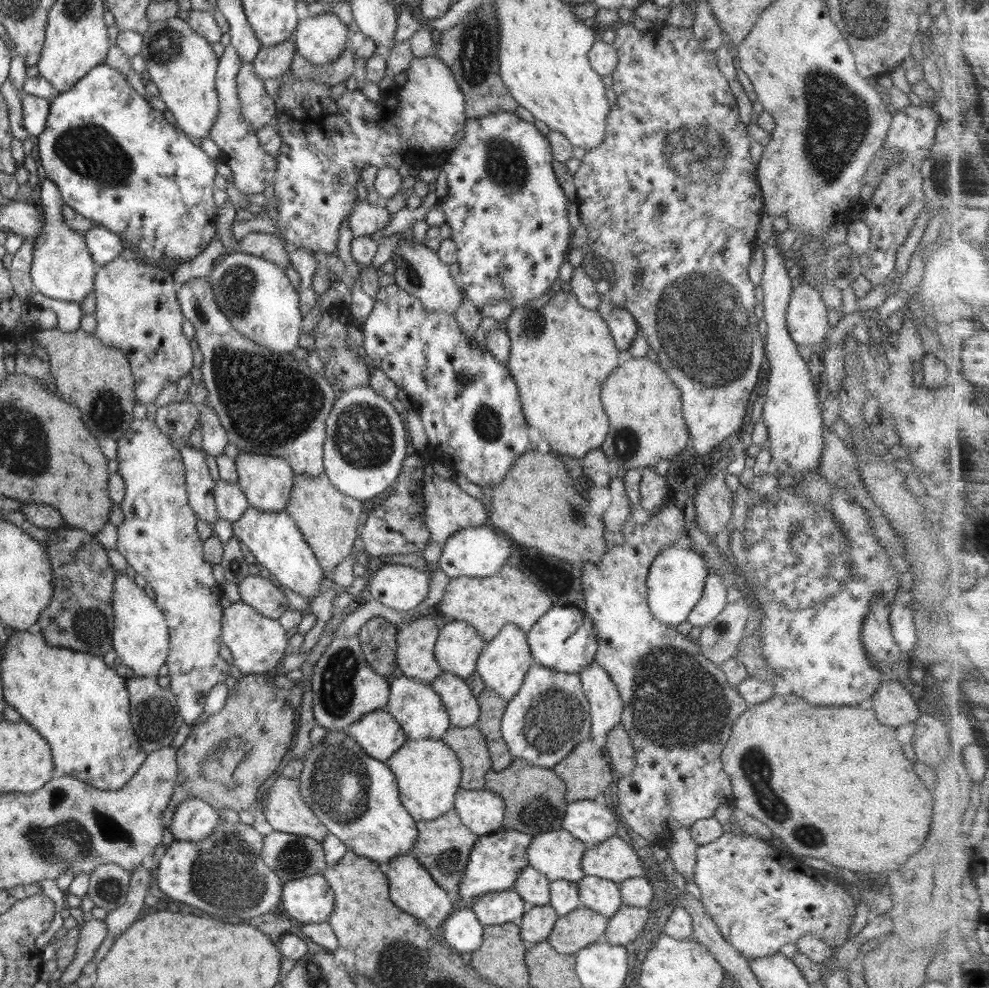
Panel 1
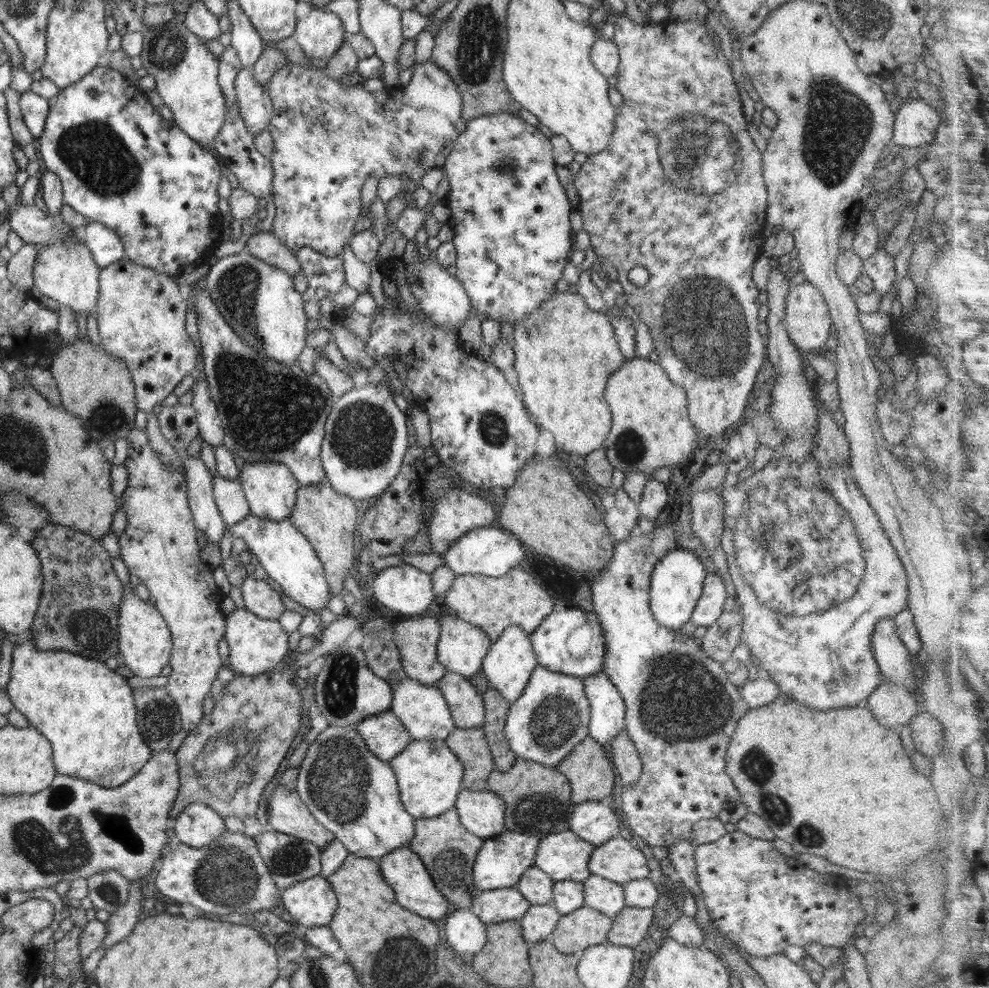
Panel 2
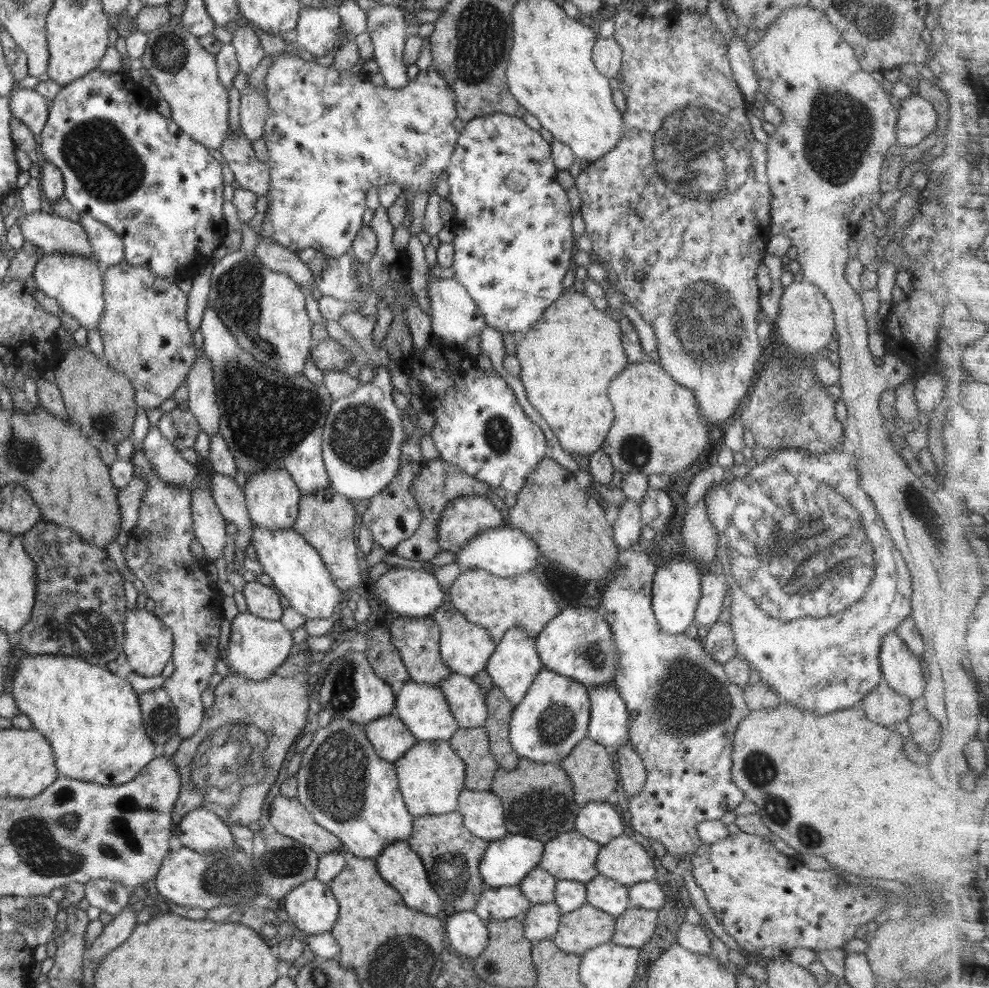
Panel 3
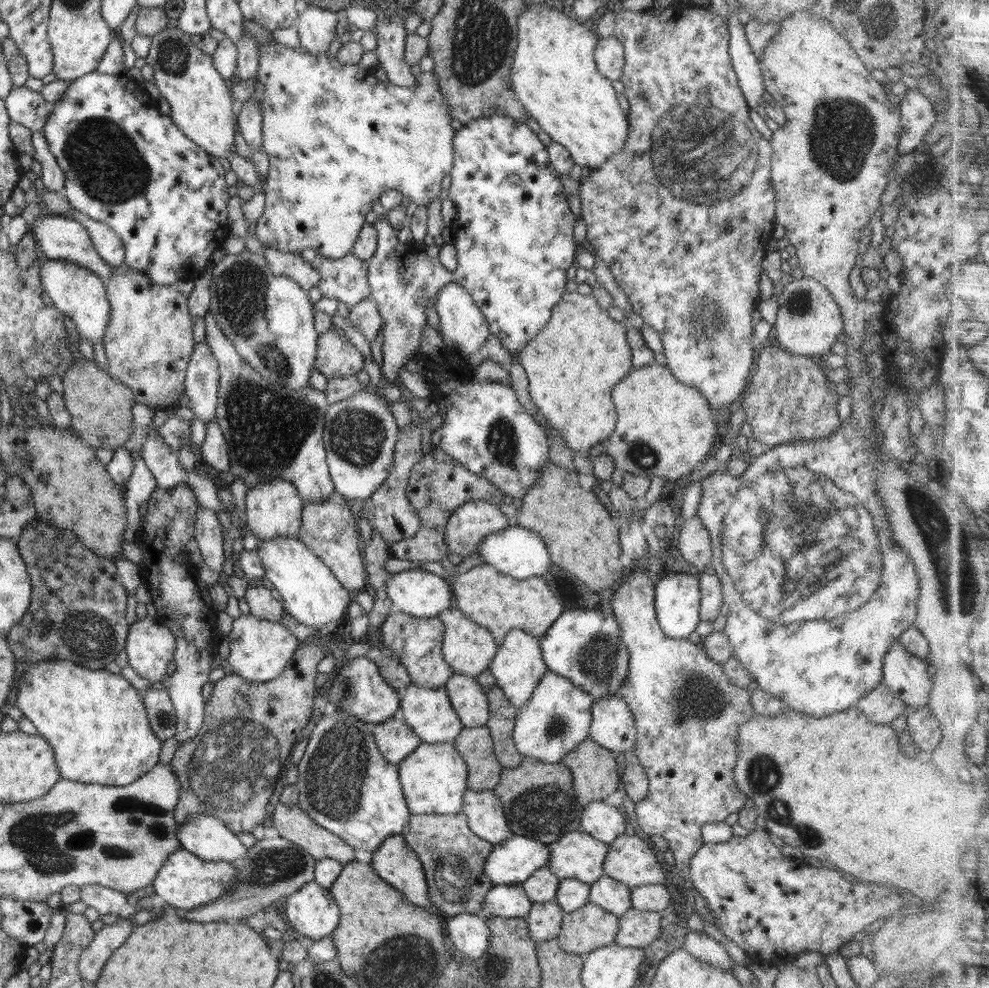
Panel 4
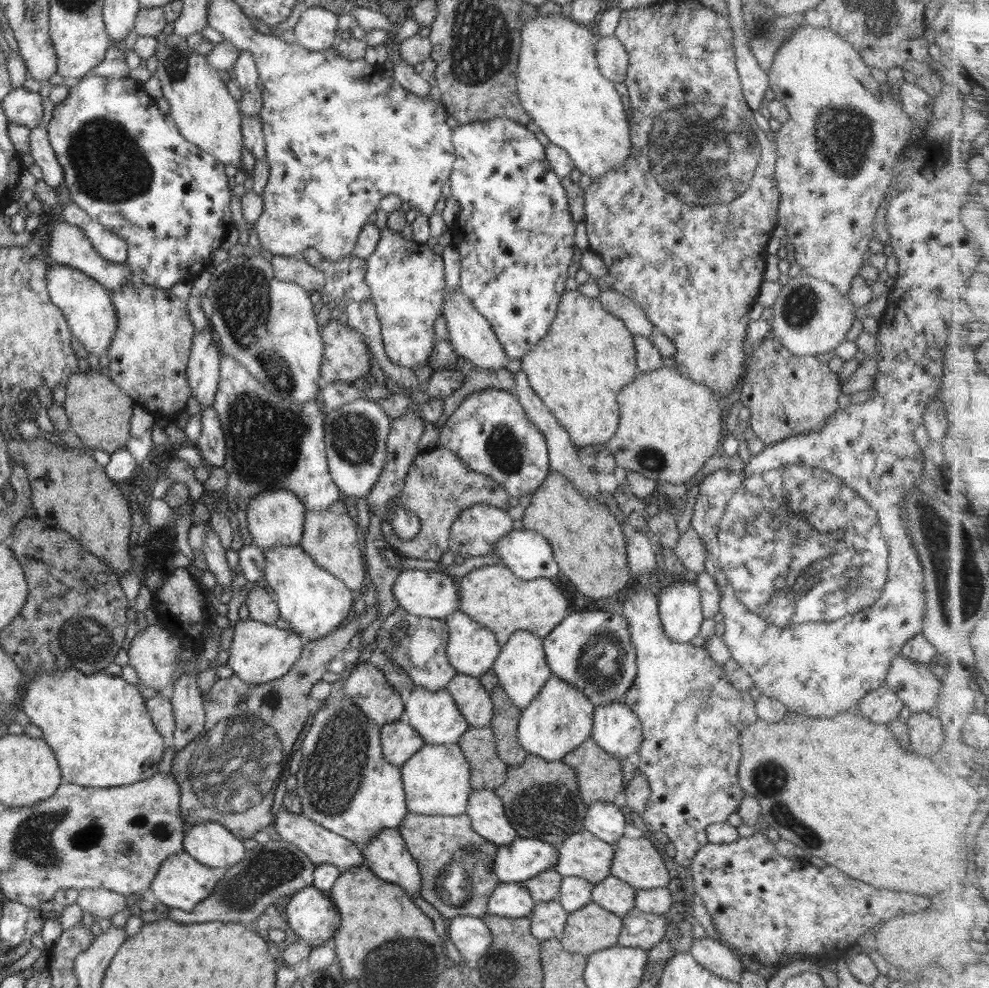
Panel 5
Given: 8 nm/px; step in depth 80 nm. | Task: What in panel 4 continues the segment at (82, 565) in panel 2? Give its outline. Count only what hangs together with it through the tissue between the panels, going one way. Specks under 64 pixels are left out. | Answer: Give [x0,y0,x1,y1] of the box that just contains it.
[6,518,129,670]

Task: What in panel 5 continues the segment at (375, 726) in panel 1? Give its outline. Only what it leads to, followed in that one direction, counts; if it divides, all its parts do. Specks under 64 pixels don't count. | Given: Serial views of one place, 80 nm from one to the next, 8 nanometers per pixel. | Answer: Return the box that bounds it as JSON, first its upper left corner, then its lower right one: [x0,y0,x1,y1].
[380,720,426,767]

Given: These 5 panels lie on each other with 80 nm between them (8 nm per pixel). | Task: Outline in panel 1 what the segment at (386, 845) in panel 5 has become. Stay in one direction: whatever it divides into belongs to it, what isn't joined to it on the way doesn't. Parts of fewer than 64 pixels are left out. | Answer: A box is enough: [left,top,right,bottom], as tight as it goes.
[383,853,453,938]

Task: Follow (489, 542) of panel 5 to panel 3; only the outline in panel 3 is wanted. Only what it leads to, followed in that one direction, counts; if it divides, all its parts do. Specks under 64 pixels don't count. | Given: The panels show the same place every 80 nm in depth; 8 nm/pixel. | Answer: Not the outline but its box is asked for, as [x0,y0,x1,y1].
[437,496,505,553]

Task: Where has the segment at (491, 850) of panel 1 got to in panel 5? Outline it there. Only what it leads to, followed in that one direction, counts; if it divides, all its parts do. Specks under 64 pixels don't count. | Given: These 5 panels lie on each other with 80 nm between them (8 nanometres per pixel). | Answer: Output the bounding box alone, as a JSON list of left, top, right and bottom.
[493,837,558,883]

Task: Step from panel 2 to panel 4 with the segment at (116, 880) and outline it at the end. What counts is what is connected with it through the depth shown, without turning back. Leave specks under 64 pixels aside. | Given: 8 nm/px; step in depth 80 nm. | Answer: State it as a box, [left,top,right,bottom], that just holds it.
[81,884,128,915]

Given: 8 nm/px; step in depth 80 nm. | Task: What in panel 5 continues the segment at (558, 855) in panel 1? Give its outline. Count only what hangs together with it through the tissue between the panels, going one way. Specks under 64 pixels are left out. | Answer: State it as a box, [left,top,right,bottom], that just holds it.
[552,830,614,883]

